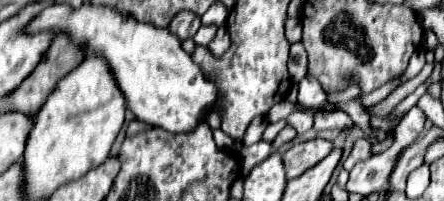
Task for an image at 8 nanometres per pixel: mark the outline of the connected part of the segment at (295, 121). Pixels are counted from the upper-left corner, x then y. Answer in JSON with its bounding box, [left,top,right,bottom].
[289,111,313,133]

